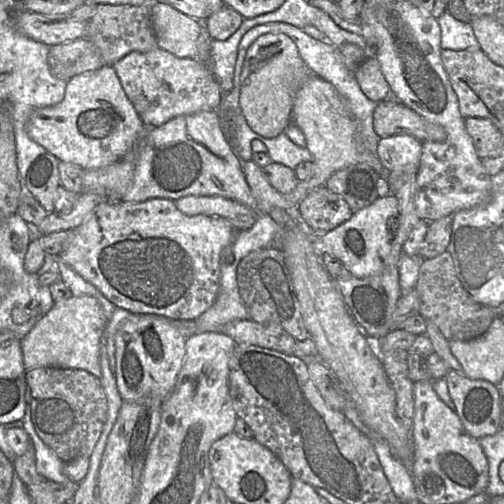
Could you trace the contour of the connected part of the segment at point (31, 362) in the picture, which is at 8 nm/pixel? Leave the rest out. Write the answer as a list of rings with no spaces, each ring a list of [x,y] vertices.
[[[72,295],[67,300],[55,302],[48,313],[21,339],[25,369],[82,369],[100,379],[100,346],[106,325],[103,308],[92,296]]]

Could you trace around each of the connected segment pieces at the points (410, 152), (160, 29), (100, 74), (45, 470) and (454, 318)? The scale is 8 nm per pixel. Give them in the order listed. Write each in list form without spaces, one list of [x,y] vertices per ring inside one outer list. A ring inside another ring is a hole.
[[[410,135],[380,137],[377,155],[385,170],[417,173],[422,142]]]
[[[163,2],[151,7],[151,22],[158,47],[179,58],[195,59],[201,21],[182,14]]]
[[[105,65],[72,77],[60,103],[33,110],[27,123],[27,134],[60,161],[87,170],[102,168],[122,159],[145,127],[115,69]]]
[[[31,407],[30,410],[27,410],[26,421],[27,424],[23,429],[28,434],[30,442],[34,445],[35,464],[38,473],[56,483],[74,483],[63,473],[64,462],[37,435],[31,418]]]
[[[447,250],[434,258],[422,260],[416,290],[420,297],[419,314],[425,320],[433,321],[448,341],[470,340],[482,336],[496,317],[492,311],[492,307],[496,306],[478,303],[465,290]]]

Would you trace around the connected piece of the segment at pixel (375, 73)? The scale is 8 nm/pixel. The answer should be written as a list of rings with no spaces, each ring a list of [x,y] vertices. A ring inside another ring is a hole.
[[[369,56],[359,66],[355,77],[364,94],[376,103],[386,100],[392,94],[379,62],[373,56]]]

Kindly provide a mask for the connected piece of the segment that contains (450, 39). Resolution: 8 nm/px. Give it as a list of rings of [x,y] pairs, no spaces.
[[[447,11],[438,19],[441,30],[441,48],[444,50],[475,51],[480,45],[473,32],[472,24],[455,19]]]

